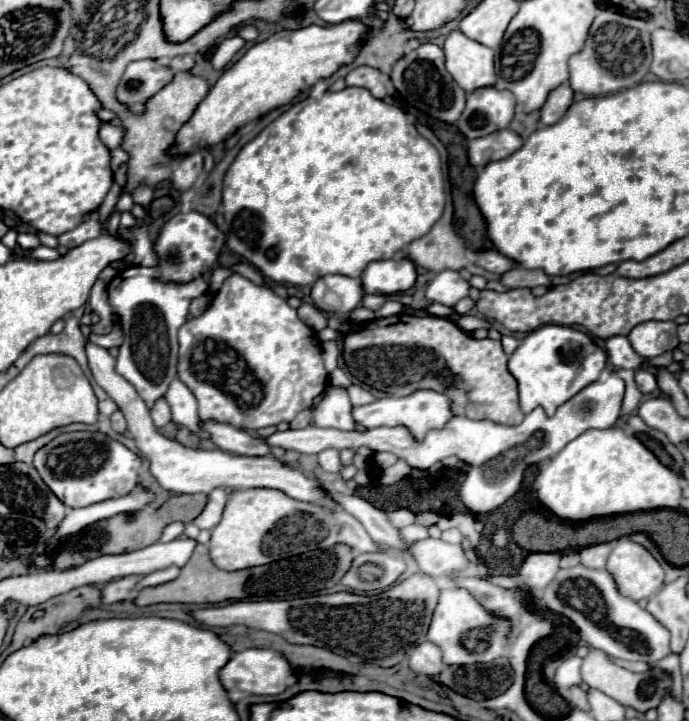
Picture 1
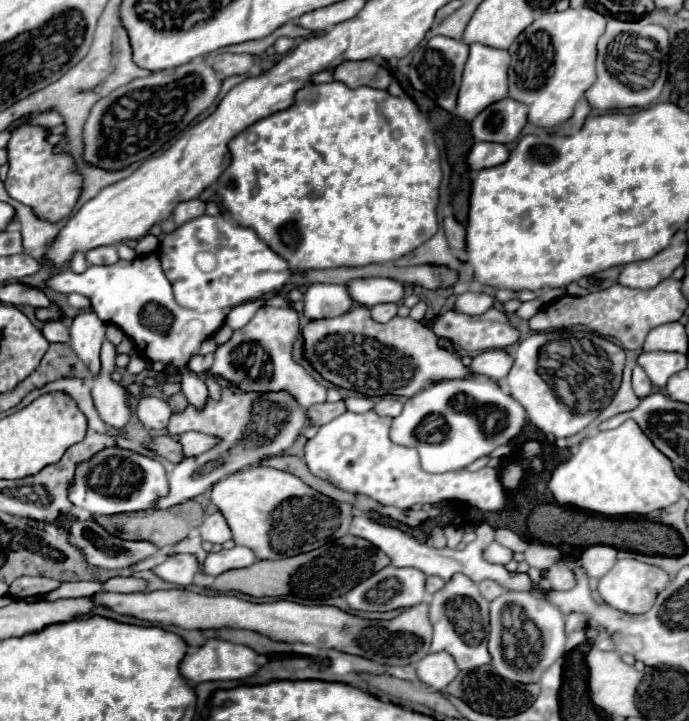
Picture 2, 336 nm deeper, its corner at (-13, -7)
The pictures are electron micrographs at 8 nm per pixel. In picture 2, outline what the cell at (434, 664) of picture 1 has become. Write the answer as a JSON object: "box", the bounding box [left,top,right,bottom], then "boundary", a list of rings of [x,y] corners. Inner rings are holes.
{"box":[417,652,459,692],"boundary":[[[443,652],[427,654],[423,660],[417,662],[419,680],[437,692],[441,692],[455,678],[457,672],[459,670],[451,654],[443,654]]]}

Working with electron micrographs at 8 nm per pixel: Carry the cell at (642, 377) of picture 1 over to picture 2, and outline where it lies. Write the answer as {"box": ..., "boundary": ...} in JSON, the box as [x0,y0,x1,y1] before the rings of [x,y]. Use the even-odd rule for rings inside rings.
{"box":[633,366,653,398],"boundary":[[[641,366],[633,368],[633,390],[635,390],[635,394],[639,398],[649,396],[651,390],[653,390],[653,386],[651,386],[651,382],[649,382],[649,378],[647,378],[647,374],[645,374],[645,370]]]}

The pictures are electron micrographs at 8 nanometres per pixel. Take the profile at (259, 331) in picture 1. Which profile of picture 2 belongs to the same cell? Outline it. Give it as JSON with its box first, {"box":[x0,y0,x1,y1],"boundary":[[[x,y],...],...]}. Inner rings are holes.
{"box":[209,306,327,410],"boundary":[[[263,306],[257,310],[249,324],[235,330],[225,344],[217,346],[215,362],[209,372],[227,380],[239,392],[287,392],[299,402],[301,408],[307,410],[313,404],[325,402],[327,390],[301,364],[293,360],[293,344],[301,338],[303,332],[295,308]]]}

